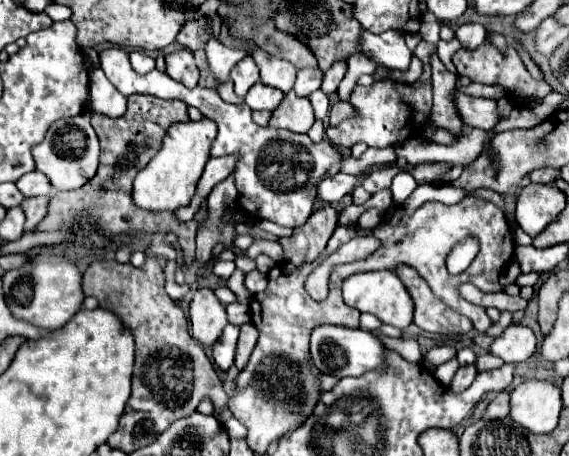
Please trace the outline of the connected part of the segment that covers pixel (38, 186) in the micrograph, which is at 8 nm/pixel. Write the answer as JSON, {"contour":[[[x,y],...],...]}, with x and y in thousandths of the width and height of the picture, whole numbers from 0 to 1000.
{"contour":[[[54,375],[47,384],[40,384],[30,401],[33,419],[44,432],[62,432],[62,428],[90,428],[93,406],[83,397],[83,388],[76,388],[69,375]]]}

